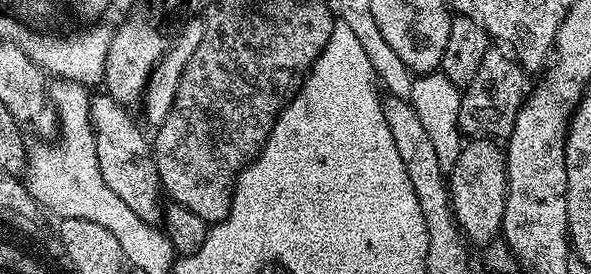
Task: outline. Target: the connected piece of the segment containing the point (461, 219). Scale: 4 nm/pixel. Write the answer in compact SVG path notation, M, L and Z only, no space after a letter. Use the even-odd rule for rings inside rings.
M475 138L465 144L467 146L459 152L454 167L448 170L450 208L465 241L486 248L502 233L506 203L506 155L503 147L489 138Z

